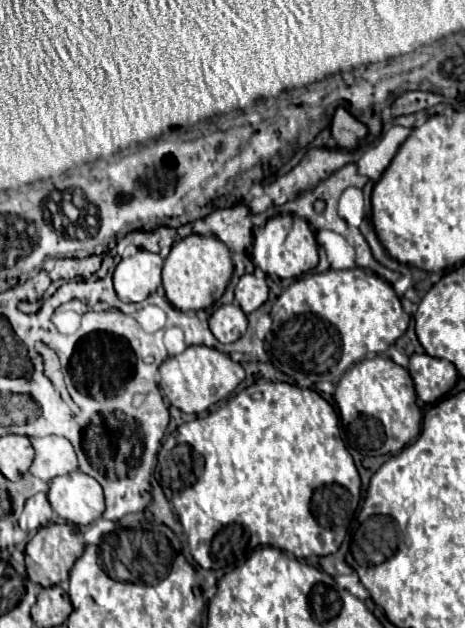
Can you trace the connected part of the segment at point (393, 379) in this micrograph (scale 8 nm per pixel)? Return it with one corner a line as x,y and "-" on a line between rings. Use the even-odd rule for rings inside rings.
375,355
359,361
341,377
333,399
341,415
341,425
353,441
351,445
363,455
395,455
415,441
421,431
421,409
417,407
413,379
407,369
389,357

